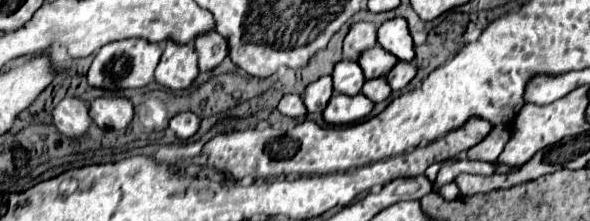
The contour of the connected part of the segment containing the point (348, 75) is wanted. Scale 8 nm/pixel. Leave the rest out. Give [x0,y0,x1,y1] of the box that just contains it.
[331,58,365,96]

